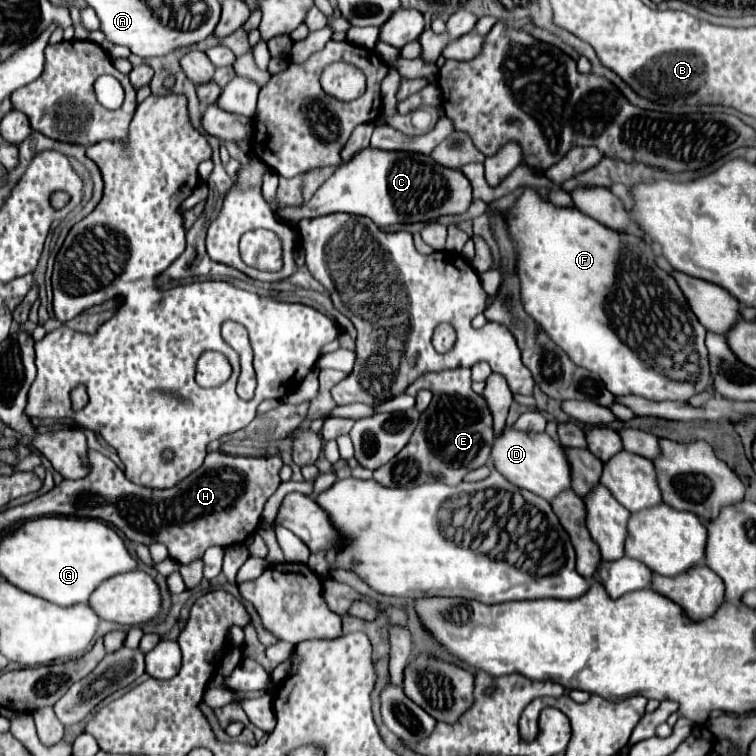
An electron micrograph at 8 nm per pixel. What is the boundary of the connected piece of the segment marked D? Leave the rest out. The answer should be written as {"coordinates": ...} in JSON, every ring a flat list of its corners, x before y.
{"coordinates":[[506,427,502,435,494,439,492,457,494,469,502,473,512,485,532,491,546,501,552,501,558,493,570,489,570,465,560,447,560,443,552,441,546,433,524,433,518,429]]}

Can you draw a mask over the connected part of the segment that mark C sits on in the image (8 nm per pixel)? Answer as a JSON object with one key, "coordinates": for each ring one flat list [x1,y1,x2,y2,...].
{"coordinates":[[366,147,348,163,342,163,334,175,302,205,300,219,320,217,330,213,352,213,370,217,380,229,394,223,434,221,440,215,456,215,468,209,472,201,470,181,456,169,438,165,432,157,404,151,380,151]]}

